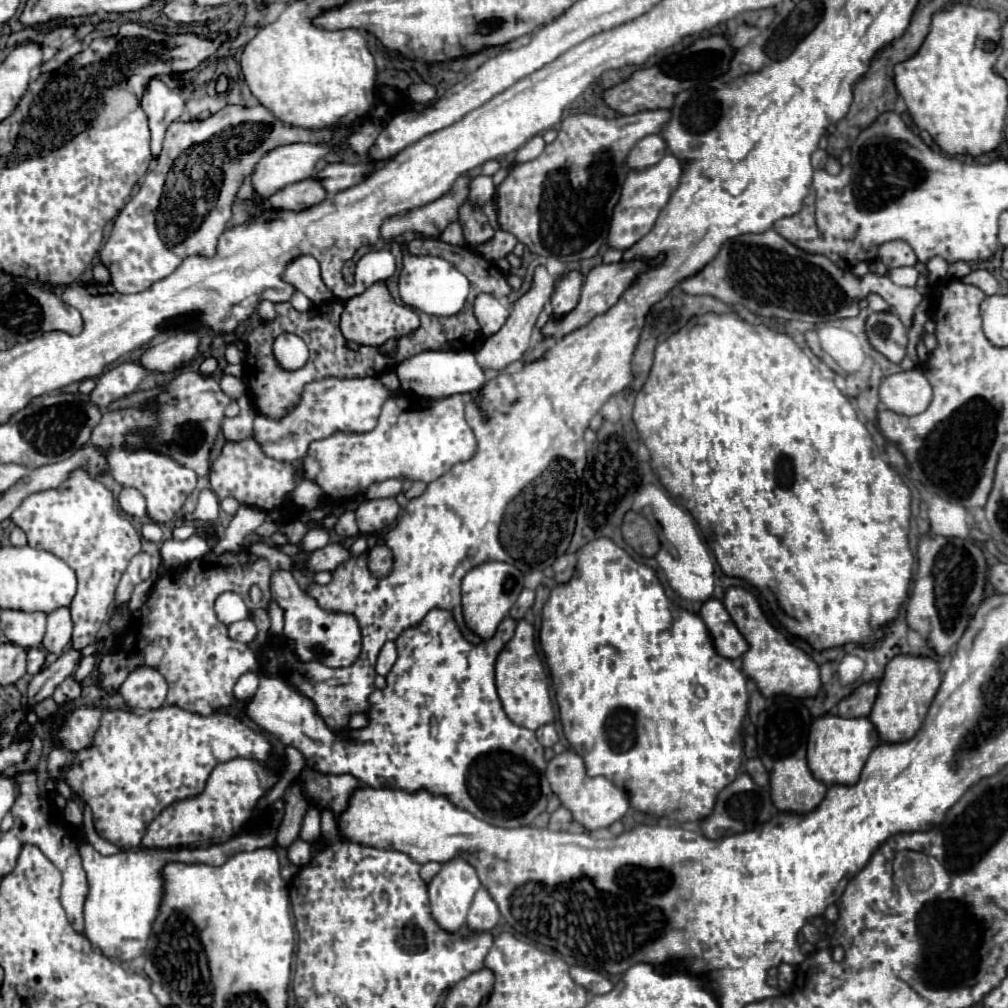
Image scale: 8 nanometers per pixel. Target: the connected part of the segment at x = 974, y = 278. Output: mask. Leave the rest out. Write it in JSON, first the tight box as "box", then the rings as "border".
{"box":[961,269,999,295],"border":[[[977,269],[977,271],[971,271],[967,277],[961,279],[963,283],[969,283],[969,285],[975,285],[979,289],[983,289],[985,295],[995,295],[999,285],[997,285],[997,279],[987,271],[987,269]]]}

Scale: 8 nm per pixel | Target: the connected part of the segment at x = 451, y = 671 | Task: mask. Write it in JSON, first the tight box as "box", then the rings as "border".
{"box":[243,609,551,827],"border":[[[433,609],[431,613],[427,613],[427,617],[417,625],[417,627],[411,627],[407,631],[403,631],[399,635],[399,639],[395,641],[397,645],[397,651],[399,651],[399,657],[397,657],[397,663],[393,665],[393,669],[389,671],[387,675],[387,687],[385,689],[375,689],[369,697],[371,701],[371,709],[369,709],[369,725],[365,729],[353,729],[349,733],[349,737],[343,737],[343,735],[335,735],[333,731],[327,729],[327,725],[323,723],[323,719],[315,713],[315,707],[313,703],[303,697],[301,693],[297,693],[295,689],[291,689],[289,685],[285,685],[283,681],[279,679],[271,679],[271,677],[261,677],[261,683],[259,683],[259,689],[255,693],[255,697],[243,707],[243,713],[253,721],[257,723],[261,729],[265,729],[267,733],[275,735],[281,743],[285,745],[291,745],[295,747],[297,751],[301,751],[301,755],[305,757],[305,763],[309,769],[315,769],[319,773],[325,773],[325,775],[339,775],[339,773],[349,773],[353,775],[361,785],[369,785],[369,787],[389,787],[389,789],[407,789],[411,793],[415,791],[429,791],[433,795],[445,795],[453,805],[457,805],[459,809],[467,809],[471,811],[477,819],[483,819],[491,825],[499,825],[499,827],[523,827],[523,825],[531,825],[533,819],[543,813],[547,809],[547,801],[551,797],[551,787],[549,787],[549,781],[545,777],[545,769],[547,769],[547,761],[543,757],[543,747],[539,745],[537,737],[533,731],[525,729],[525,727],[519,727],[515,725],[503,711],[503,705],[501,705],[501,699],[497,695],[497,689],[495,689],[495,661],[497,661],[497,655],[501,653],[501,649],[507,645],[507,641],[513,637],[515,633],[515,621],[511,621],[511,617],[505,617],[495,633],[495,637],[487,639],[487,641],[481,641],[479,645],[473,645],[469,643],[461,631],[457,629],[455,621],[453,621],[453,615],[443,611],[443,609]]]}

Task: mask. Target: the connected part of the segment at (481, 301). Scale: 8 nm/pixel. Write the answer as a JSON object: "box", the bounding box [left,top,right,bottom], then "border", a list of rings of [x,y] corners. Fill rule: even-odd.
{"box":[475,295,509,337],"border":[[[479,295],[475,299],[475,317],[481,325],[481,331],[489,337],[497,333],[509,317],[509,309],[503,301],[495,299],[493,295]]]}

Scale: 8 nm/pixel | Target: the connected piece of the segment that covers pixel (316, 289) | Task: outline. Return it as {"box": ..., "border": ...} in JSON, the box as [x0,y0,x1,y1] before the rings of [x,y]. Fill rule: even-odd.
{"box":[281,255,333,303],"border":[[[299,255],[295,257],[283,271],[281,275],[283,281],[291,283],[293,287],[299,287],[303,295],[307,295],[313,303],[329,301],[333,299],[331,291],[325,287],[321,279],[321,267],[315,257],[311,255]]]}

